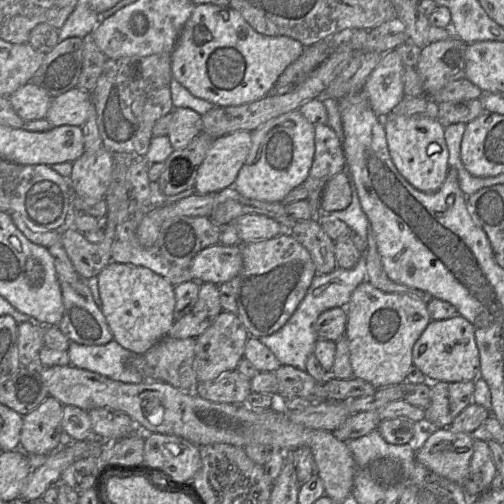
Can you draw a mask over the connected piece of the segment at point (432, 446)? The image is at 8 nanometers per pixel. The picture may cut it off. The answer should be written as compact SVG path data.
M434 429L416 452L416 460L435 474L459 485L469 472L476 435Z

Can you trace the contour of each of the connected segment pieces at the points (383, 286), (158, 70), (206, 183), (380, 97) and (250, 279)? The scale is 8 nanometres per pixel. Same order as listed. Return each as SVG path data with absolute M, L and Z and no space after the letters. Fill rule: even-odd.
M370 223L368 225L368 254L366 258L367 268L367 282L369 282L376 289L385 293L401 293L408 294L414 298L423 301L425 304L429 303L433 296L428 292L411 288L402 284L398 284L387 276L384 271L381 257L378 251L377 242Z
M171 53L107 58L97 84L91 91L103 148L112 154L127 152L145 157L153 138L154 124L174 109L171 78Z
M239 130L216 138L198 169L194 189L198 195L217 194L234 185L252 146L251 132Z
M392 50L383 54L366 80L362 91L377 116L386 117L405 98L404 68L398 52Z
M291 235L239 243L243 259L240 273L230 281L237 301L237 315L250 336L261 338L280 330L298 308L317 275L308 250Z

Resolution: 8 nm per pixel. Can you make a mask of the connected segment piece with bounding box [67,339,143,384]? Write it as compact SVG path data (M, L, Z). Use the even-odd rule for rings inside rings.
M114 339L107 344L93 346L70 342L67 353L69 365L76 368L128 384L138 384L143 381L143 377L137 371L126 367L126 361L133 353Z

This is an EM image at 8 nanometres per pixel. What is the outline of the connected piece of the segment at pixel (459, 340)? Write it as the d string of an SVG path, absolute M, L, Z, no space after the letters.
M463 316L432 320L415 342L413 364L429 382L468 382L479 376L480 357L473 325Z

